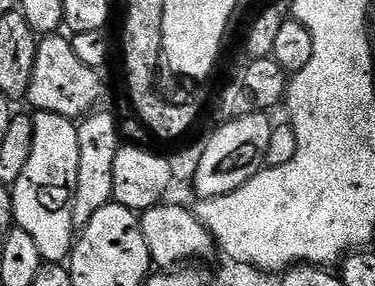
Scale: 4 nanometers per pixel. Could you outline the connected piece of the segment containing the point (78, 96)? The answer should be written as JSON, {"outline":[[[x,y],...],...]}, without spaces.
{"outline":[[[54,32],[42,37],[37,44],[35,68],[29,81],[27,99],[34,111],[55,112],[64,118],[80,120],[93,113],[101,98],[101,77],[96,70],[87,68],[79,56],[75,56],[75,48],[68,37],[60,38],[60,33]]]}

